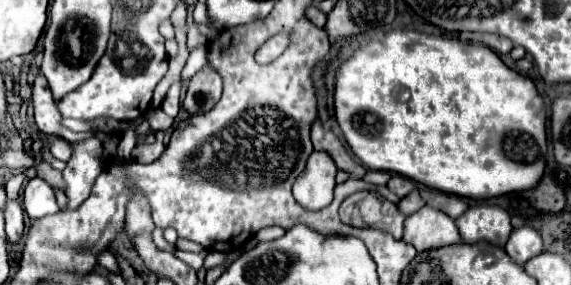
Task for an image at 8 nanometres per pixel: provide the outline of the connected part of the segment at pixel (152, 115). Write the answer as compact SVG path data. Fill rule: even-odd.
M152 108L150 112L146 112L146 114L144 114L144 120L150 124L150 128L152 128L154 132L158 132L158 130L168 130L168 128L172 126L172 122L174 122L174 118L166 116L160 108Z

